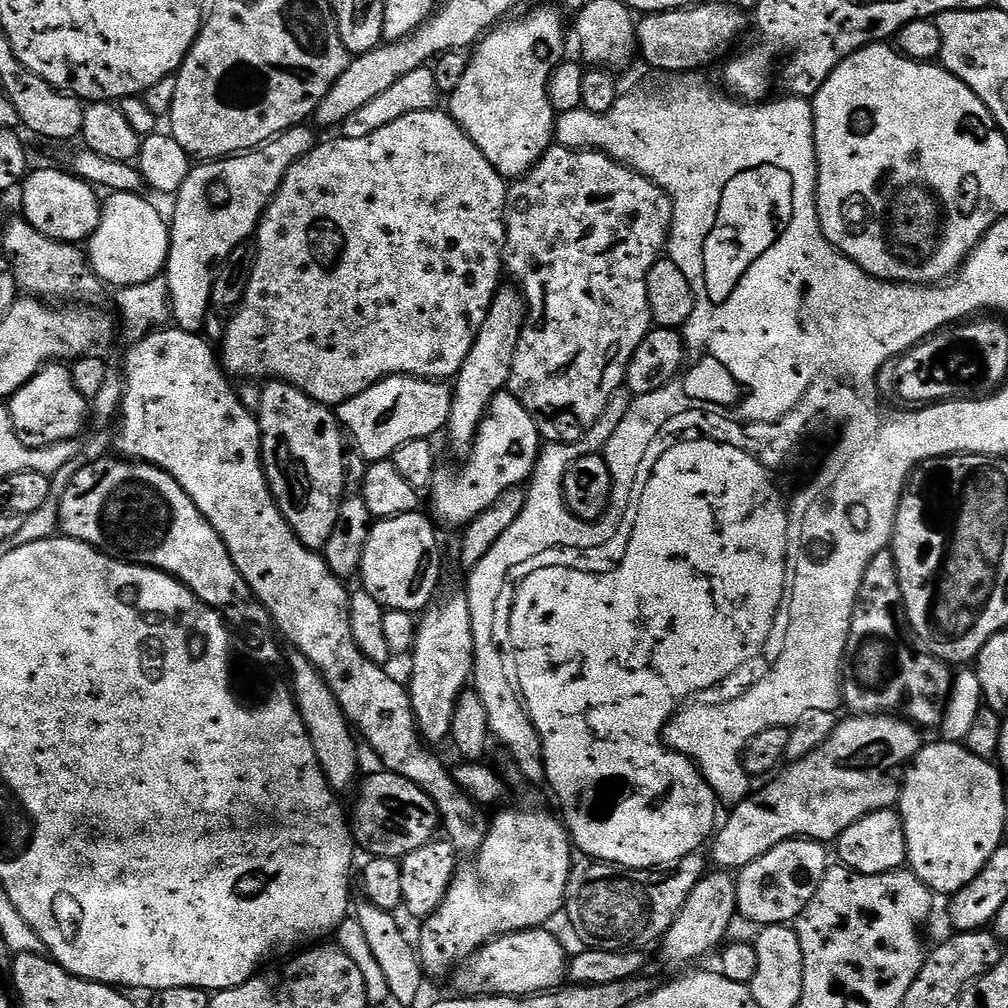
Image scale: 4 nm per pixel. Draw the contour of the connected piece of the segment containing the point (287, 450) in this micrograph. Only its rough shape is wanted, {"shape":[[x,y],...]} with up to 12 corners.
{"shape":[[265,383],[260,461],[282,518],[320,552],[338,522],[337,413]]}

